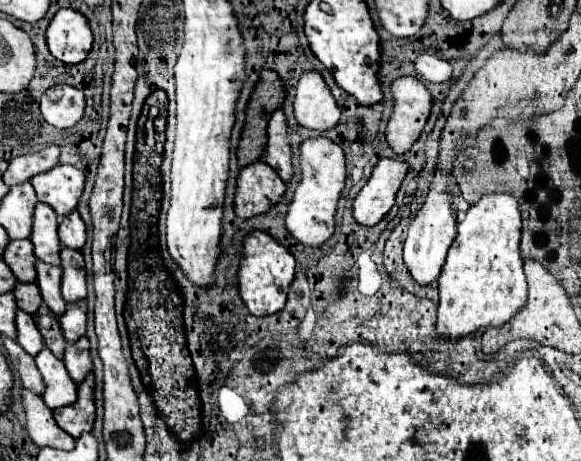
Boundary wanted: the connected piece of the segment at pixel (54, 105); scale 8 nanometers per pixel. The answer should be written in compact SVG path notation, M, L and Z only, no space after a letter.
M57 83L45 91L41 97L41 115L43 119L59 129L73 127L81 117L85 109L85 95L65 83Z

